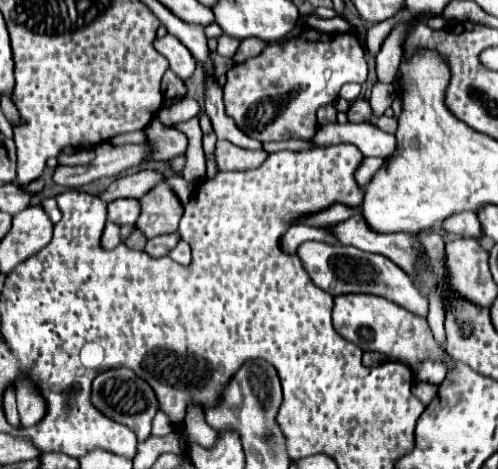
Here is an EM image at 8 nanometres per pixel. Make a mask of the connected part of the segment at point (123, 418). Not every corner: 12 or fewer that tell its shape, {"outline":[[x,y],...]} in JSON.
{"outline":[[109,369],[91,385],[105,417],[151,435],[153,389],[133,371]]}

